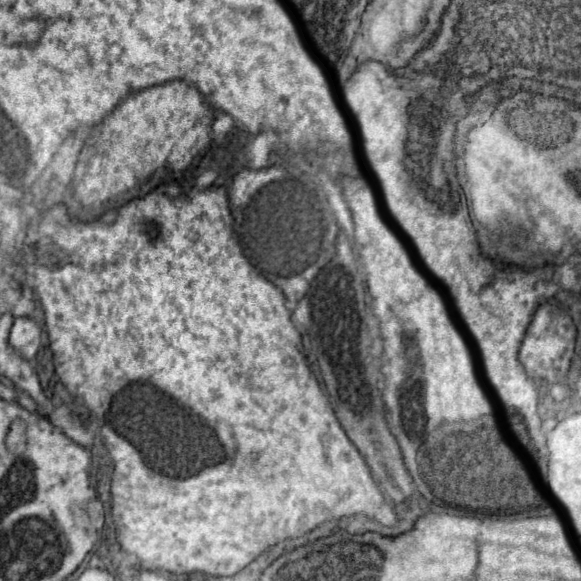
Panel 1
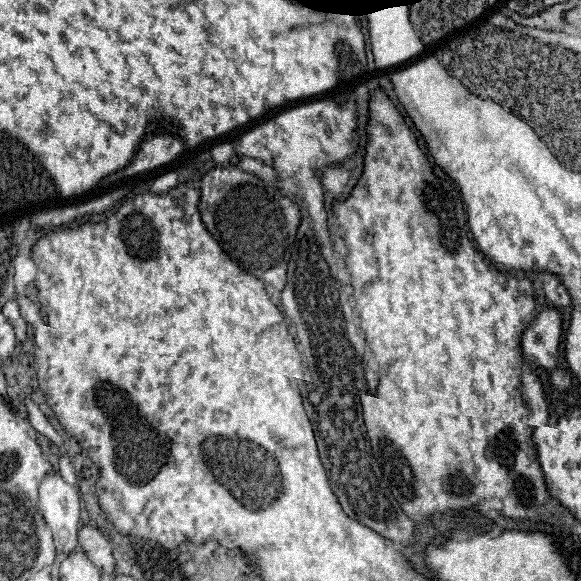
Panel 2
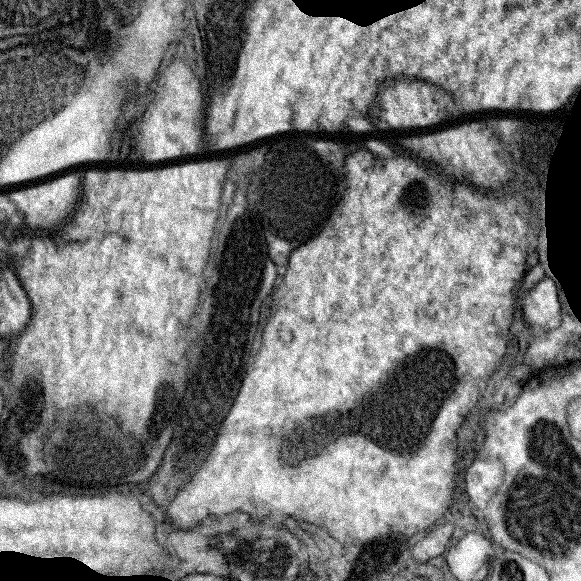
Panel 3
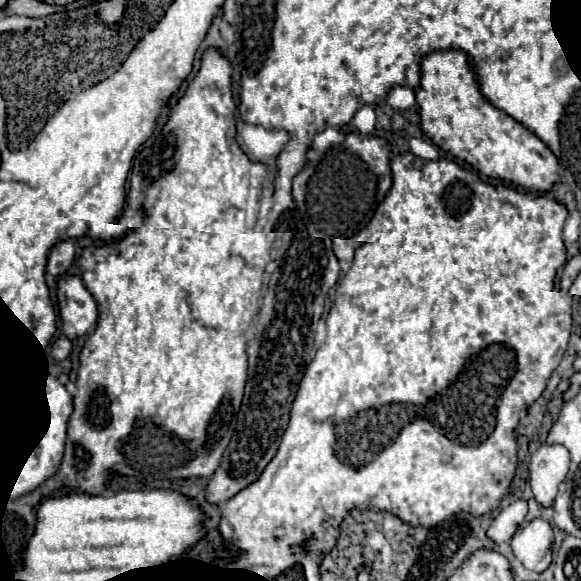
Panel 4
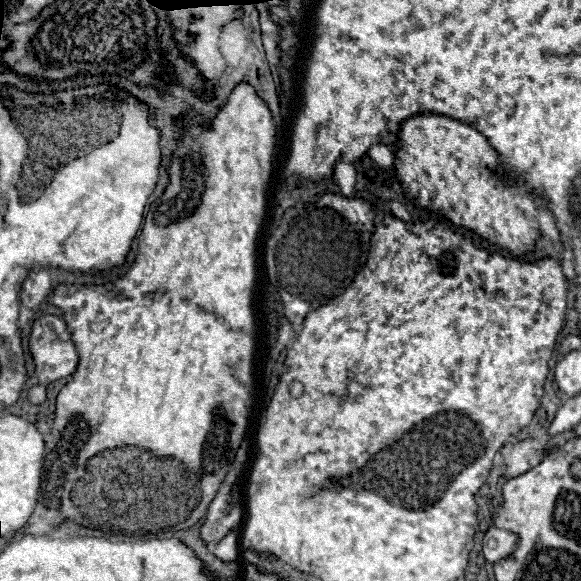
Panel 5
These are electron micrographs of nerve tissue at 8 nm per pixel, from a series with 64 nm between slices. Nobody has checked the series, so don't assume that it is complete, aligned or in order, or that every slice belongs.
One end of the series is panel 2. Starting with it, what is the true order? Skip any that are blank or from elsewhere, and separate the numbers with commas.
2, 4, 3, 5, 1

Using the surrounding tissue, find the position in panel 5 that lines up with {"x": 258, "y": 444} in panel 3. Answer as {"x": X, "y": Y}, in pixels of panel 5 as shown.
{"x": 269, "y": 496}

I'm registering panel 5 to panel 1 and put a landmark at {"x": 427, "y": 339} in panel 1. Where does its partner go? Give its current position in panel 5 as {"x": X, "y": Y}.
{"x": 210, "y": 365}

